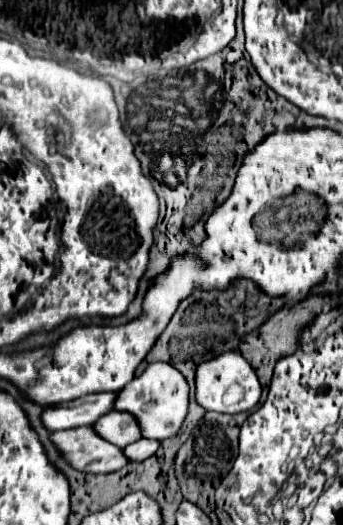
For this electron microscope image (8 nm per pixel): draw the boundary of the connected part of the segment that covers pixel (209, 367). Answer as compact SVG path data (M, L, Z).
M229 350L217 358L205 360L195 370L195 400L201 408L223 414L239 414L251 410L261 398L261 386L257 374L249 362L239 354L239 350Z

